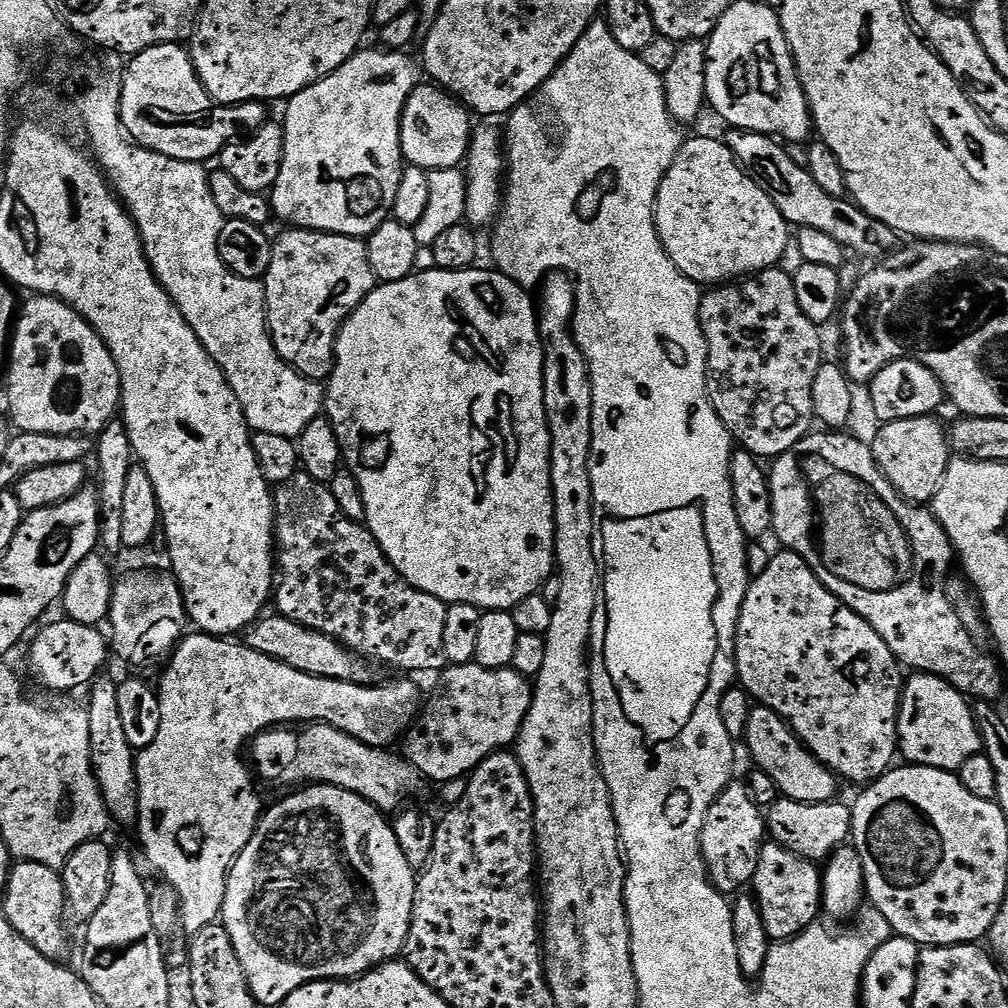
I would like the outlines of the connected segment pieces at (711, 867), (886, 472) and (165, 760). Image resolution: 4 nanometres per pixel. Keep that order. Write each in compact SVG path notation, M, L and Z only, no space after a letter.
M730 782L710 806L700 831L700 849L708 878L721 894L747 889L758 870L758 854L766 843L765 813L750 798L747 783Z
M930 415L902 418L889 424L881 423L876 437L870 440L870 447L880 473L909 504L931 505L932 499L942 486L942 478L946 478L948 462L954 456L949 433L936 419L935 415Z
M195 634L196 636L185 635L176 644L171 653L172 661L168 664L168 669L164 672L164 677L158 683L158 695L162 706L162 726L158 726L158 738L150 742L150 746L139 749L136 756L136 782L140 790L140 844L144 847L144 856L161 872L163 883L171 886L176 891L178 901L178 920L188 934L202 930L202 926L217 923L218 917L224 911L224 895L228 885L228 871L232 869L232 864L242 854L242 850L250 842L254 834L256 825L260 823L262 807L260 808L260 796L256 793L256 788L252 785L254 781L253 773L249 765L240 757L240 751L245 751L246 745L260 733L275 729L277 726L307 726L317 722L330 722L333 728L342 730L348 736L353 736L355 740L369 744L371 748L391 749L392 743L399 741L404 733L412 727L417 716L422 711L422 696L420 700L420 688L415 684L415 679L400 678L393 684L373 683L371 686L362 684L351 684L341 680L331 680L330 678L318 678L314 674L302 674L302 670L294 670L294 666L286 666L266 654L258 654L258 650L248 647L243 642L231 644L233 641L228 638L210 636L207 634Z

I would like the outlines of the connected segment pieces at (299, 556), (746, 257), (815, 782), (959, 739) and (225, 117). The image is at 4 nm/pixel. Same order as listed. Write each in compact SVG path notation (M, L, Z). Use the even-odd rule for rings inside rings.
M257 432L252 437L252 445L258 466L269 485L284 484L274 492L278 549L278 587L274 592L274 604L280 607L277 608L279 615L290 618L295 624L326 634L369 661L381 660L392 668L401 668L404 671L401 673L439 673L448 664L442 650L448 605L434 594L426 594L408 583L388 561L388 556L371 530L364 524L346 518L346 514L338 510L338 502L334 502L334 494L330 494L328 485L319 484L306 474L296 476L301 467L293 437Z
M696 136L681 143L656 195L656 233L681 274L701 286L723 286L755 276L757 272L779 265L782 250L786 250L790 239L788 231L790 225L782 218L778 206L774 206L772 195L744 173L723 139Z
M763 706L753 707L742 740L748 743L748 752L753 760L751 763L774 778L774 786L781 797L807 804L837 799L838 777L822 762L818 762L818 758L814 758L812 751L774 710Z
M912 674L909 677L900 693L896 727L899 755L905 756L908 764L937 768L943 772L956 772L966 758L981 755L982 741L976 713L964 693L937 676Z
M183 43L150 46L137 56L131 57L127 64L128 69L122 72L120 81L120 124L137 144L158 154L166 154L166 158L195 164L208 162L211 156L212 159L219 157L221 150L237 139L241 133L254 133L263 124L269 123L267 103L253 102L239 106L217 104L198 78L191 51Z

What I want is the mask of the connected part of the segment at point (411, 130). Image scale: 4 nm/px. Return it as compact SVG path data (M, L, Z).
M417 83L400 115L400 149L413 168L460 168L472 141L473 117L455 96L449 96L435 83L427 83Z

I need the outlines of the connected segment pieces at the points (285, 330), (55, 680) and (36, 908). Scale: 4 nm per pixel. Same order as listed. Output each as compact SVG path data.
M292 228L284 230L280 237L275 237L272 245L272 257L270 258L270 270L263 278L264 285L264 309L268 311L268 332L272 335L274 346L278 354L295 370L303 374L307 380L327 381L332 375L332 366L336 363L336 340L340 336L340 327L348 320L348 316L359 306L371 293L372 289L377 287L378 281L374 270L370 270L368 261L368 245L363 239L354 236L339 236L329 232L311 232L309 228Z
M60 618L57 624L48 624L40 633L37 631L31 637L32 649L28 652L28 664L32 667L33 678L52 692L72 692L75 688L83 689L91 685L103 669L100 667L110 659L109 641L98 629L90 624Z
M22 860L12 865L6 890L2 894L4 908L2 914L10 926L34 950L38 950L48 960L63 961L68 952L68 932L64 929L66 920L66 901L64 899L64 882L61 873L50 866L42 866L33 860Z

